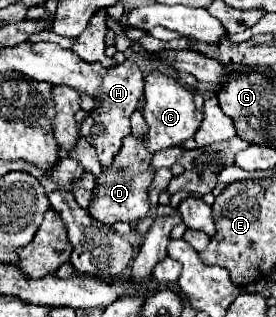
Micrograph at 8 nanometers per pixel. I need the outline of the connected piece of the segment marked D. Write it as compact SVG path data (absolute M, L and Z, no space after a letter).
M137 109L131 115L131 129L133 129L133 133L123 139L123 147L115 155L113 163L109 167L103 167L101 175L97 179L95 197L89 205L89 215L91 215L91 219L95 219L99 223L117 223L117 221L135 223L135 221L143 219L151 209L147 191L155 177L155 169L151 167L153 153L147 151L147 147L145 147L147 123L141 115L141 109Z

